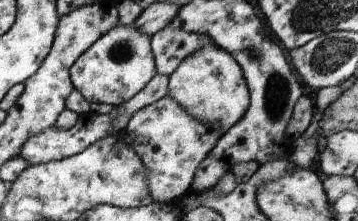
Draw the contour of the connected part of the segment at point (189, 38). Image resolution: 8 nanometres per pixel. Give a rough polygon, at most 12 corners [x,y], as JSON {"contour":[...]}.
{"contour":[[164,27],[150,37],[157,74],[169,77],[213,39]]}

